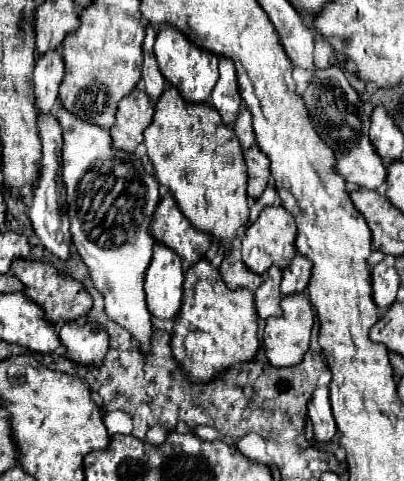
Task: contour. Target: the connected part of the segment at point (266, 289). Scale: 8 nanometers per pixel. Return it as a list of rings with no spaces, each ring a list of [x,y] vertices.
[[[270,277],[256,289],[254,301],[256,301],[258,317],[262,317],[262,319],[268,319],[272,315],[280,315],[282,313],[282,307],[280,307],[282,293],[280,293],[280,289],[276,287],[276,283]]]

